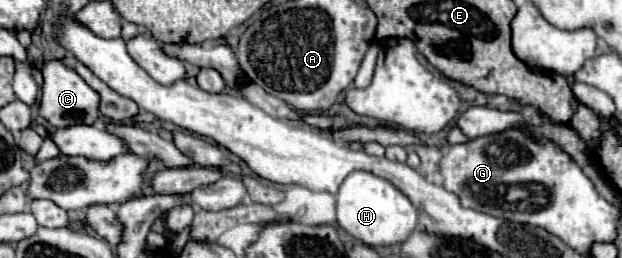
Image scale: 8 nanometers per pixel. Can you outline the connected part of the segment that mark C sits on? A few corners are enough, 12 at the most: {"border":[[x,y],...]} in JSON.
{"border":[[46,61],[38,115],[54,127],[98,119],[100,97]]}

